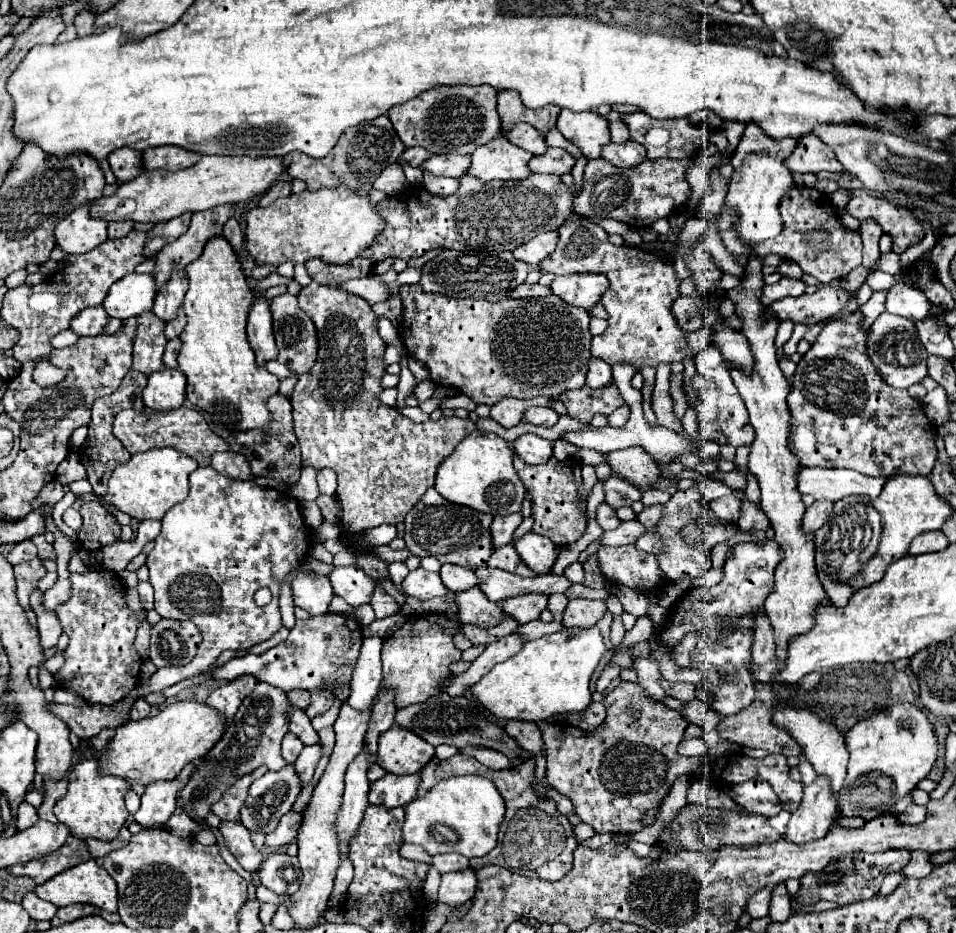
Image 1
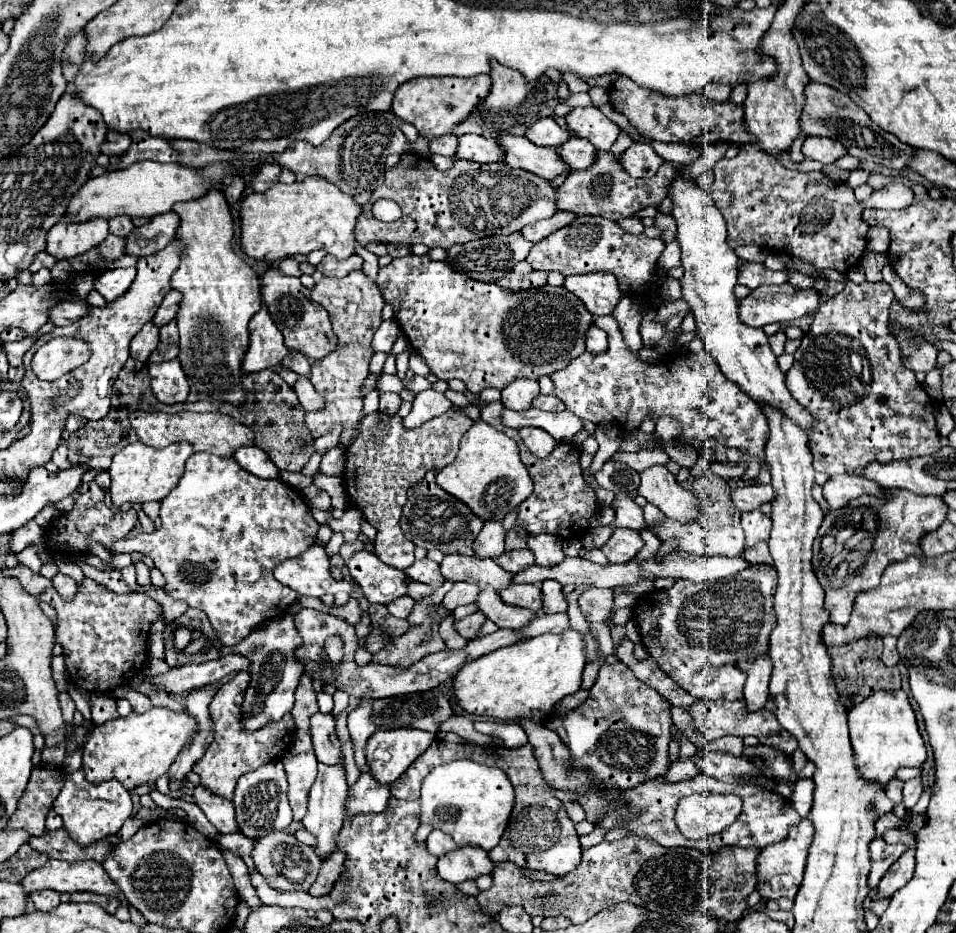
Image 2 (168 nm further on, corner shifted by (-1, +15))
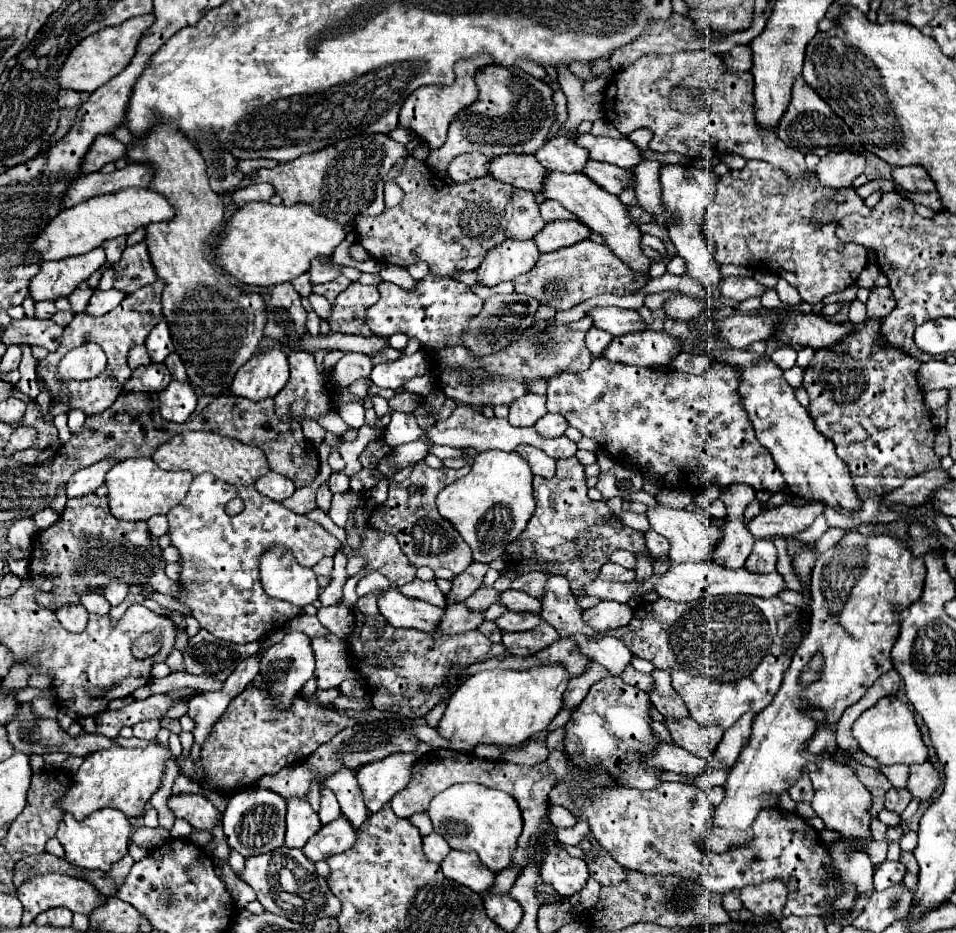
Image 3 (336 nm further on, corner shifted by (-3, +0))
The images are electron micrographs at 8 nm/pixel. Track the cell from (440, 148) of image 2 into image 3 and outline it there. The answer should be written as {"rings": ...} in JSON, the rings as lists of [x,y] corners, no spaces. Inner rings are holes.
{"rings":[[[479,152],[461,154],[461,156],[453,158],[453,162],[447,168],[447,174],[453,178],[453,182],[465,182],[465,180],[481,178],[481,176],[487,176],[487,168],[485,168],[487,162],[489,162],[489,158],[479,154]]]}

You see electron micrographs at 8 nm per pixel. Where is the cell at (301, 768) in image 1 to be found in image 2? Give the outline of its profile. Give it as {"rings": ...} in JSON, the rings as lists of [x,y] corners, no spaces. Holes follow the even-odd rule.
{"rings":[[[313,753],[303,755],[287,755],[281,759],[285,765],[287,781],[289,781],[289,805],[293,811],[293,821],[301,821],[307,813],[307,797],[309,789],[317,777],[317,759]]]}

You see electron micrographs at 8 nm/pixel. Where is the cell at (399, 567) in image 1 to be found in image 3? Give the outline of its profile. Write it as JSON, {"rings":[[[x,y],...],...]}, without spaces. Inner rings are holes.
{"rings":[[[463,602],[449,604],[445,608],[443,618],[437,622],[437,626],[435,626],[435,630],[431,634],[435,634],[435,636],[463,634],[463,632],[469,632],[469,630],[479,628],[481,622],[483,622],[483,612],[479,612],[479,614],[469,612]]]}

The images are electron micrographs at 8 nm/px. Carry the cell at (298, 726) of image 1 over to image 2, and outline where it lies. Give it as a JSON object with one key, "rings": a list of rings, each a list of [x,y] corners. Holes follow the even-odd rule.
{"rings":[[[315,713],[311,717],[311,737],[315,755],[321,763],[327,765],[343,765],[343,753],[341,743],[335,733],[335,717],[333,713]]]}

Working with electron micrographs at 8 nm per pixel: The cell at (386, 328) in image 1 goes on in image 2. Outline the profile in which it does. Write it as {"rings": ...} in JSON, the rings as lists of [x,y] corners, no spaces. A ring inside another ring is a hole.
{"rings":[[[395,319],[383,321],[381,327],[375,331],[373,341],[371,341],[371,349],[373,349],[373,353],[391,353],[393,343],[395,343],[399,331],[401,331],[401,329],[399,329],[399,325],[395,323]]]}

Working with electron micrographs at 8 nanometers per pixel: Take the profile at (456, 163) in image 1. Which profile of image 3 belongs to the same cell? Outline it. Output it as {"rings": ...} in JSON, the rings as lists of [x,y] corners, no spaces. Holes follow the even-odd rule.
{"rings":[[[495,156],[487,166],[491,178],[531,192],[537,192],[537,180],[541,180],[541,172],[545,172],[535,156]]]}

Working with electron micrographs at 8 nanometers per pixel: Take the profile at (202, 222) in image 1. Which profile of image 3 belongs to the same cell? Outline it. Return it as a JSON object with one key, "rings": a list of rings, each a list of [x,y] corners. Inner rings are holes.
{"rings":[[[157,280],[149,286],[143,286],[137,292],[129,294],[113,312],[99,316],[99,318],[89,316],[89,314],[75,314],[75,318],[71,320],[71,324],[63,332],[63,340],[61,340],[59,350],[53,354],[47,354],[47,358],[37,364],[37,378],[39,378],[39,382],[43,382],[43,386],[47,388],[49,396],[55,404],[65,404],[67,412],[81,410],[87,416],[93,416],[93,414],[103,414],[117,400],[117,396],[123,392],[123,386],[131,378],[131,370],[127,366],[127,352],[137,344],[145,344],[149,332],[163,318],[163,312],[161,312],[163,288],[165,288],[163,280]],[[87,342],[99,344],[103,348],[103,352],[107,354],[105,372],[101,372],[93,380],[61,384],[61,380],[57,380],[57,376],[53,372],[53,368],[57,366],[57,360],[61,360],[61,356],[65,356],[71,348],[87,344]]]}

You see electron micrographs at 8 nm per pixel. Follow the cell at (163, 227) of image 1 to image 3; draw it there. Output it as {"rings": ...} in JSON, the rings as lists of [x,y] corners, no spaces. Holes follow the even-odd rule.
{"rings":[[[139,242],[135,246],[125,248],[121,260],[113,264],[115,268],[115,288],[121,288],[123,292],[135,292],[145,284],[153,284],[157,280],[155,266],[151,262],[147,242]]]}

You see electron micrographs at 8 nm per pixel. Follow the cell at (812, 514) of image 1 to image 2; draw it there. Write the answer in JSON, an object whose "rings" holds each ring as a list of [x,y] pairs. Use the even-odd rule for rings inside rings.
{"rings":[[[859,475],[831,477],[823,485],[823,497],[829,503],[829,509],[841,509],[843,505],[847,505],[849,501],[853,501],[861,495],[885,497],[885,489],[879,483],[875,483],[867,477],[859,477]]]}

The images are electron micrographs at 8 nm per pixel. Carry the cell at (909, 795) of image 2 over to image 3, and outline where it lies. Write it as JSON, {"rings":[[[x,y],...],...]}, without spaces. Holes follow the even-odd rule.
{"rings":[[[925,762],[925,764],[913,764],[909,768],[909,776],[907,776],[907,790],[911,792],[913,798],[917,798],[921,804],[927,802],[931,798],[931,794],[935,792],[935,788],[939,786],[939,772],[933,764]]]}

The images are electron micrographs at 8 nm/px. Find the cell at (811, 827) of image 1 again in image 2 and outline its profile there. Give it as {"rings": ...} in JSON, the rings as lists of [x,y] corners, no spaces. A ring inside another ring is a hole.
{"rings":[[[803,819],[797,827],[791,827],[787,841],[769,845],[767,849],[759,853],[757,891],[763,899],[781,899],[781,897],[793,899],[795,897],[803,879],[803,869],[807,863],[807,849],[811,845],[811,839],[813,839],[813,825],[809,819]]]}

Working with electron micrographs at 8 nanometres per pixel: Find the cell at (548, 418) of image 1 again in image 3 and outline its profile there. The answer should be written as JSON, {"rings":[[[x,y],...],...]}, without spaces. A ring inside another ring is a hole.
{"rings":[[[545,414],[537,420],[535,428],[537,432],[541,432],[541,436],[561,436],[569,428],[569,424],[561,414]]]}

